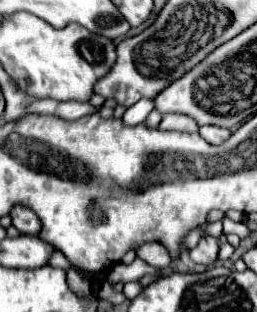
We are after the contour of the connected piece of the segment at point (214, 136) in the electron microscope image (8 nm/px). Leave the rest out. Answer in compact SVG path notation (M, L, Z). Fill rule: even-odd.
M206 125L206 127L200 127L200 135L202 135L210 145L222 145L222 143L230 137L230 131L228 131L228 129L220 129L220 127Z

